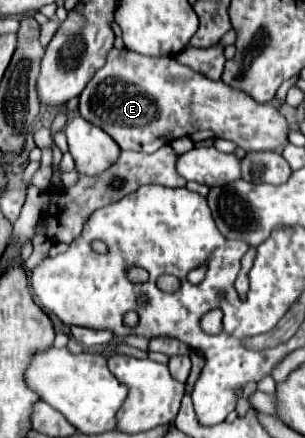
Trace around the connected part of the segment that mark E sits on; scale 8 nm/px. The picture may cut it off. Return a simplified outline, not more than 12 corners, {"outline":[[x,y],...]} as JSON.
{"outline":[[113,48],[79,114],[147,154],[213,130],[277,150],[287,120],[175,58]]}

